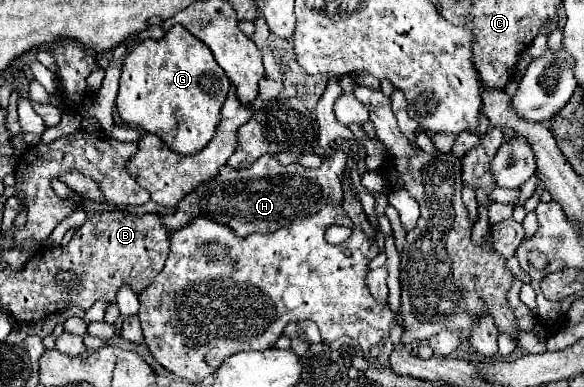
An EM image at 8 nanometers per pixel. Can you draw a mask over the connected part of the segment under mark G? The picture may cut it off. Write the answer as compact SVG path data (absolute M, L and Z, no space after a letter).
M174 26L164 34L162 40L144 40L124 58L116 108L124 126L136 126L142 132L160 136L174 152L194 154L214 138L216 124L220 122L220 108L228 92L230 78L218 66L210 48L192 36L184 26Z

